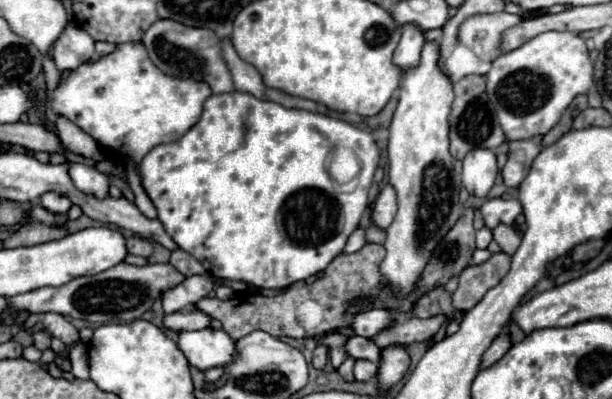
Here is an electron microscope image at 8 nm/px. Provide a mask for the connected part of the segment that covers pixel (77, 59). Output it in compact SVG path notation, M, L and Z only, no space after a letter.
M66 26L60 38L54 42L52 60L58 70L74 70L94 56L94 40L86 30L78 26Z

